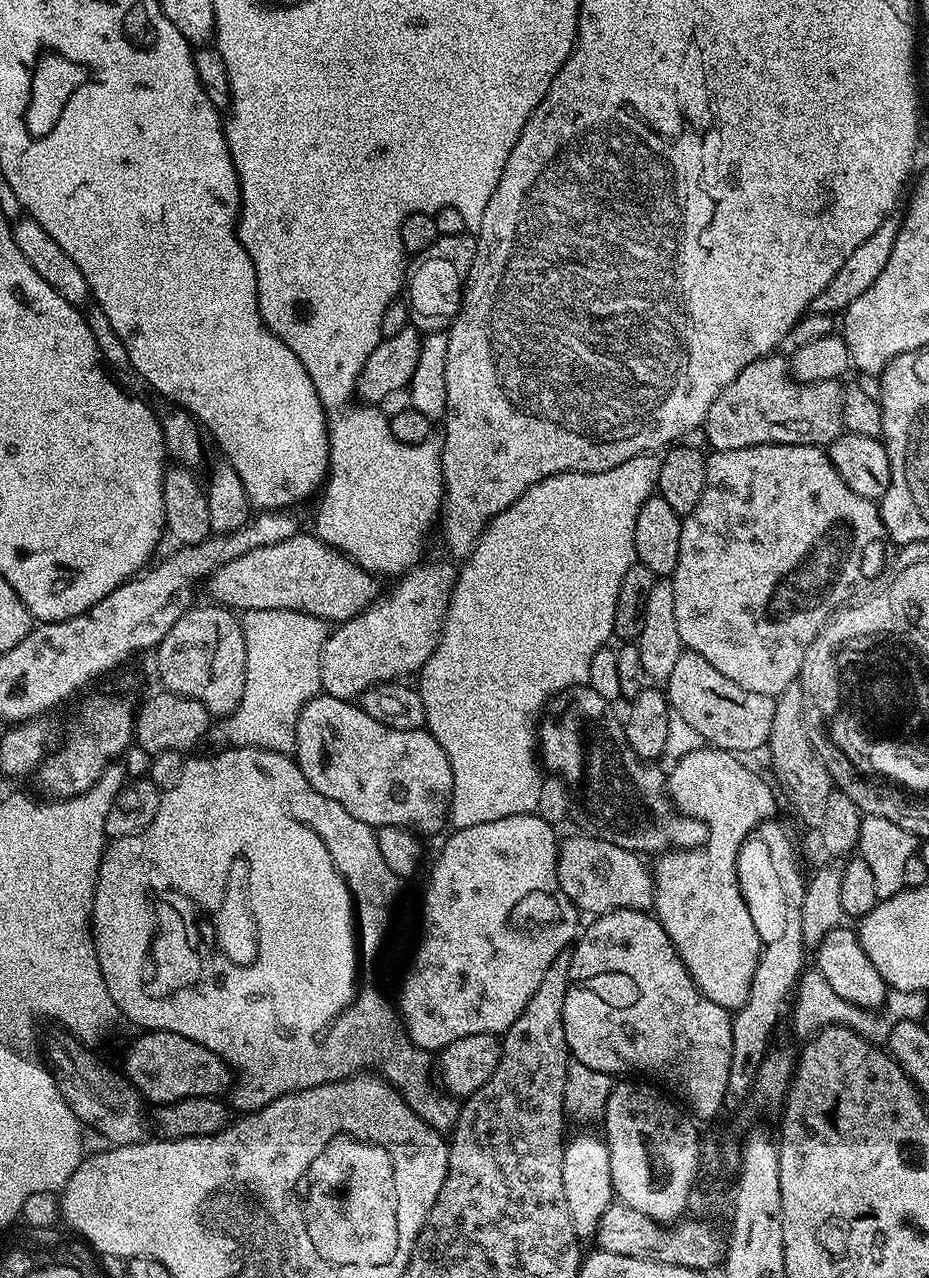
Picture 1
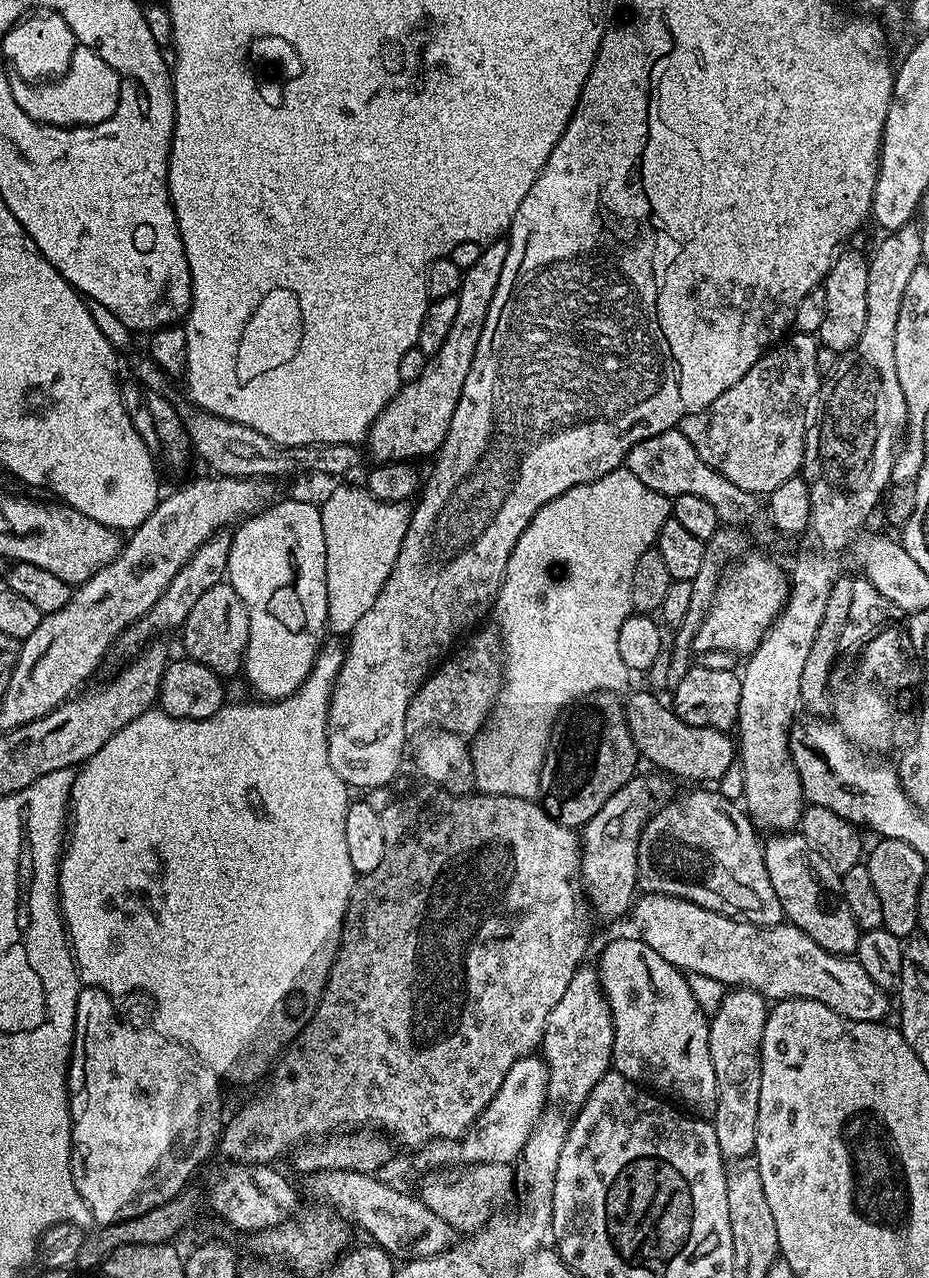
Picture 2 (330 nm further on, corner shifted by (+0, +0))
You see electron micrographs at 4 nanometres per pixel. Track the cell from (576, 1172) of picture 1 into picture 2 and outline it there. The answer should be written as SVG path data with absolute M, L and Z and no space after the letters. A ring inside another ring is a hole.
M595 967L576 969L566 994L558 1006L550 1010L550 1018L544 1027L542 1055L548 1067L549 1101L561 1100L571 1110L578 1110L586 1102L590 1090L612 1068L614 1026L608 999L600 988L600 974Z

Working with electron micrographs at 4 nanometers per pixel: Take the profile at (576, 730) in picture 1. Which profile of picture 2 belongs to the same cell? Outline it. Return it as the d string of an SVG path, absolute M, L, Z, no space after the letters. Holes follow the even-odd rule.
M704 786L693 788L696 789L689 796L680 796L670 801L665 808L663 805L645 822L638 842L639 887L644 892L657 892L689 900L706 910L747 920L759 928L773 928L776 924L785 923L782 902L778 902L778 894L774 894L774 886L770 886L770 874L764 861L764 845L761 837L756 837L758 829L747 811L718 790L707 792Z

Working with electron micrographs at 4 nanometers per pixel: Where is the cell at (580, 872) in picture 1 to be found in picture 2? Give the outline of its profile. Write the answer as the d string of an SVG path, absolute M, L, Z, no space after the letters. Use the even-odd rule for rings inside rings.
M644 892L635 897L630 909L630 917L636 923L639 939L646 946L658 950L666 962L680 969L685 974L704 974L714 978L725 986L752 988L759 996L769 1002L778 1000L813 1000L830 1006L838 1014L858 1022L880 1022L888 1012L889 993L879 988L862 970L860 961L852 956L839 956L833 952L822 950L814 938L802 934L802 930L793 924L776 924L773 928L759 928L757 924L749 924L747 920L738 920L723 916L714 910L706 910L689 900L677 896L667 896L657 892Z

